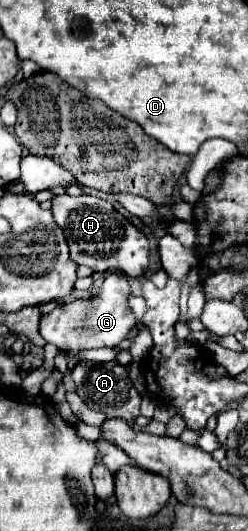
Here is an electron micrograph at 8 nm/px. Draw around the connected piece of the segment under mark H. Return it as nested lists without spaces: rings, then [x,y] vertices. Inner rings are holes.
[[[63,193],[53,197],[51,211],[57,225],[63,229],[63,235],[67,237],[71,259],[77,265],[87,265],[97,273],[117,269],[127,277],[137,277],[137,279],[149,277],[149,265],[151,265],[149,239],[139,227],[135,227],[127,217],[123,217],[113,207],[113,203],[99,199],[95,195],[71,197]]]

